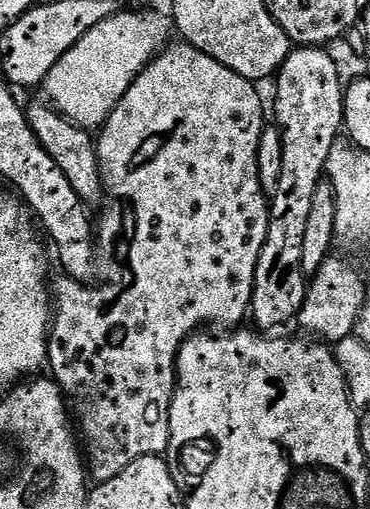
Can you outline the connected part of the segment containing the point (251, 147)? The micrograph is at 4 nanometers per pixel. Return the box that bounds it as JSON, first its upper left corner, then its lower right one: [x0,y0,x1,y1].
[47,42,271,482]

